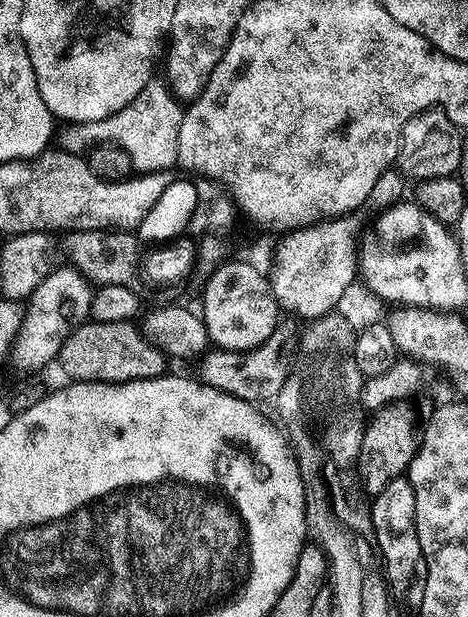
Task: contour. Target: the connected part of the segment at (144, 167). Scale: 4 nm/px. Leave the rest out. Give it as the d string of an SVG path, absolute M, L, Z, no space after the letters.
M153 81L146 85L146 89L142 89L142 93L138 93L138 97L134 97L134 101L130 101L130 105L118 109L118 113L114 113L102 121L90 121L89 123L65 126L63 128L65 131L61 135L59 132L58 143L60 139L59 146L63 150L73 153L84 153L97 145L120 147L132 163L133 172L172 171L177 166L178 129L183 116L184 111L181 104L173 97L167 86L163 82Z

